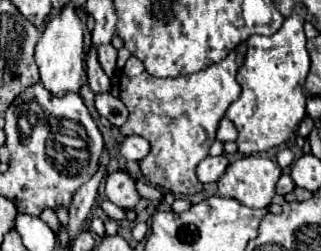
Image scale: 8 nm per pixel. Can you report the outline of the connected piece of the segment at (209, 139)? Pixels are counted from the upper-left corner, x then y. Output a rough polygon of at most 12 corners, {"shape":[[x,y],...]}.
{"shape":[[242,43],[174,79],[126,61],[120,133],[148,139],[140,171],[202,191],[220,119],[240,97]]}

